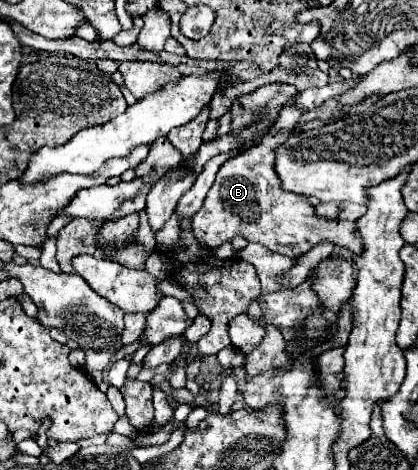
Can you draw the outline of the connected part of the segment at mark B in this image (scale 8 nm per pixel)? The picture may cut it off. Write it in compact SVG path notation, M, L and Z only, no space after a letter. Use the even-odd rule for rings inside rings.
M286 107L280 113L274 133L266 135L260 145L234 155L220 167L200 213L192 217L192 233L198 245L216 249L228 243L232 237L242 235L252 243L260 243L266 249L288 257L298 257L310 251L322 239L328 239L348 249L360 249L360 235L356 233L354 223L338 219L324 221L316 217L314 207L306 197L288 193L280 187L280 179L274 171L274 147L282 145L288 139L290 129L300 121L300 115L300 109Z

